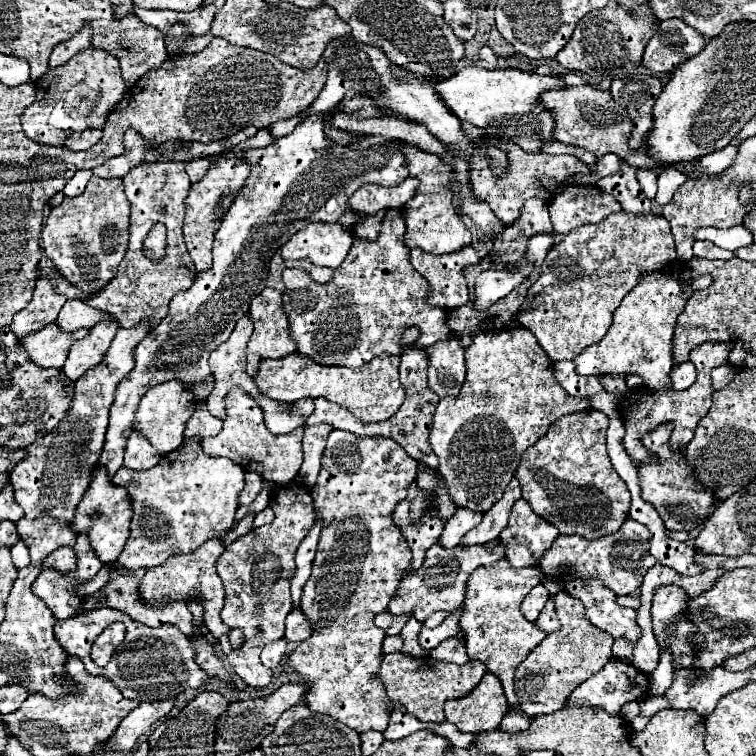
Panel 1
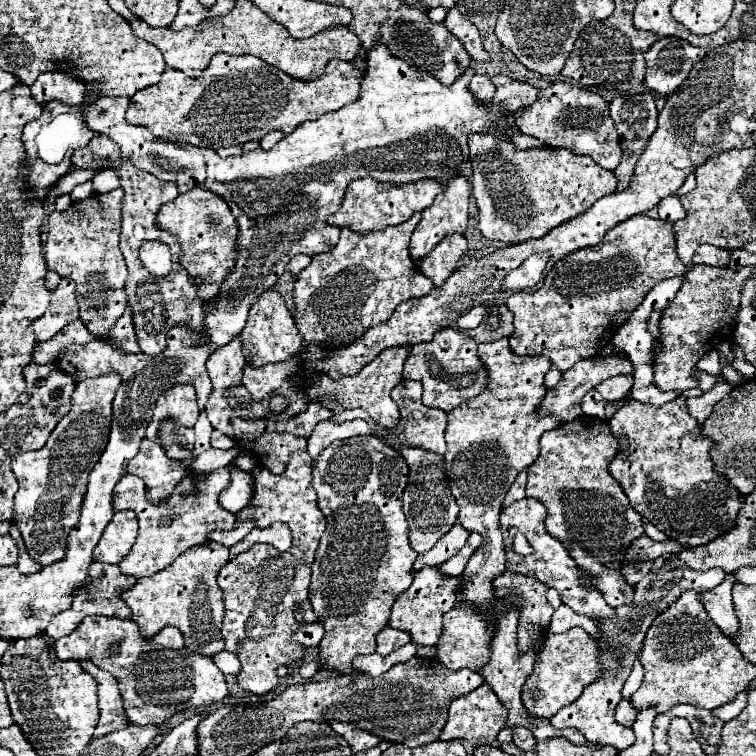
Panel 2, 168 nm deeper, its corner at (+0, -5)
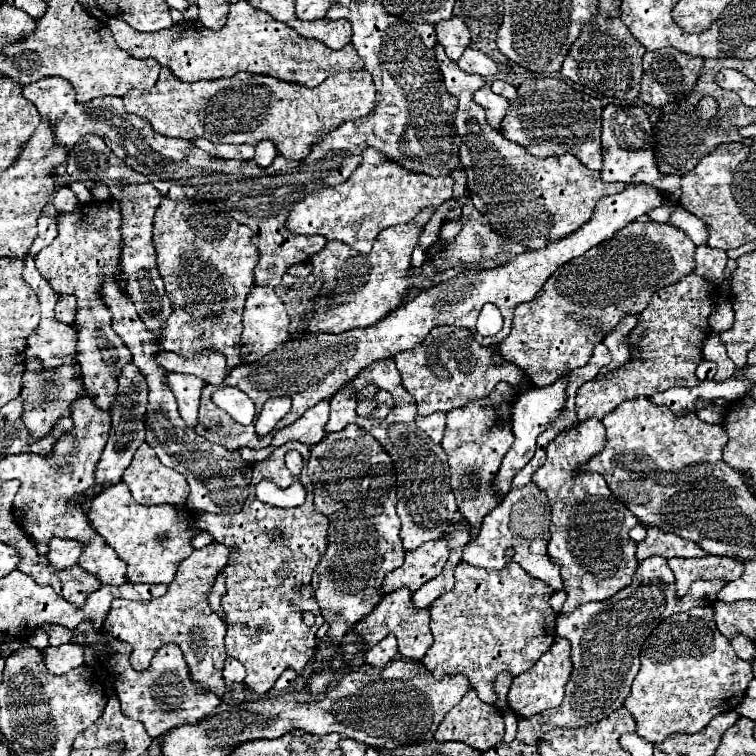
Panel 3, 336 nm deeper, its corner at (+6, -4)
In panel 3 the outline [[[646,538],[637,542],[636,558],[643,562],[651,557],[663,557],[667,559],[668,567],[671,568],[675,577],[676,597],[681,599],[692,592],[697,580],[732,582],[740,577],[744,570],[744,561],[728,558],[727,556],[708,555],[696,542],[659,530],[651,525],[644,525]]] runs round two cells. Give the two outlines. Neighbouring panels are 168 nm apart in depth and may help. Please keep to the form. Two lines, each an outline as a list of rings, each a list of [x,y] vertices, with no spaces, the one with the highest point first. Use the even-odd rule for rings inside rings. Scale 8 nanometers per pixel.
[[[644,525],[646,538],[637,542],[636,558],[643,562],[651,557],[671,558],[703,558],[708,556],[696,542],[659,530],[651,525]]]
[[[708,555],[703,558],[667,559],[675,577],[676,597],[681,599],[692,592],[697,580],[732,582],[744,570],[744,561],[727,556]]]

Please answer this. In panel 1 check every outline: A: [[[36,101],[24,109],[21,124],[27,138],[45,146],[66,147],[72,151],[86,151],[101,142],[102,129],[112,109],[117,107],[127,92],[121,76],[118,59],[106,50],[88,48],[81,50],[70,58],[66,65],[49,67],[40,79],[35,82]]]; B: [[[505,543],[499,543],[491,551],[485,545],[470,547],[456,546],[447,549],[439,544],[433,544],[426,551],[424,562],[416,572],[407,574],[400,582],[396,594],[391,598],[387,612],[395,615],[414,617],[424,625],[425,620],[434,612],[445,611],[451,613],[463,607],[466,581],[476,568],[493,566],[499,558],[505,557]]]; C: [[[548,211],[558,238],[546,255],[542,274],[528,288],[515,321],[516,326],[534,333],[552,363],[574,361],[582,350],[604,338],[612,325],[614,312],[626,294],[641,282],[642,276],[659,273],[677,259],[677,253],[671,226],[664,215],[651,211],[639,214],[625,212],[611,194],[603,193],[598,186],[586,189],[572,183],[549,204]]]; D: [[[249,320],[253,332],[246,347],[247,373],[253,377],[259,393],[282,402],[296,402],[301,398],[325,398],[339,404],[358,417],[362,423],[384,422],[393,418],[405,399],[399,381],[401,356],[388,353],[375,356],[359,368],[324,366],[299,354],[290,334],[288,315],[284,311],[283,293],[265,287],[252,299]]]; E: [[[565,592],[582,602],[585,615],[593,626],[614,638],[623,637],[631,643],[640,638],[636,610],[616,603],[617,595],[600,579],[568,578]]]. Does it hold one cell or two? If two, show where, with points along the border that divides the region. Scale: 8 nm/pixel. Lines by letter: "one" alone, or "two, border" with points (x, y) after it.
A: two, border (101, 129), (89, 128), (84, 131), (74, 131), (65, 140), (65, 146)
B: one
C: two, border (621, 210), (610, 213), (599, 221), (578, 224), (567, 233), (558, 236)
D: two, border (296, 351), (281, 357), (265, 357), (258, 363), (253, 376)
E: one

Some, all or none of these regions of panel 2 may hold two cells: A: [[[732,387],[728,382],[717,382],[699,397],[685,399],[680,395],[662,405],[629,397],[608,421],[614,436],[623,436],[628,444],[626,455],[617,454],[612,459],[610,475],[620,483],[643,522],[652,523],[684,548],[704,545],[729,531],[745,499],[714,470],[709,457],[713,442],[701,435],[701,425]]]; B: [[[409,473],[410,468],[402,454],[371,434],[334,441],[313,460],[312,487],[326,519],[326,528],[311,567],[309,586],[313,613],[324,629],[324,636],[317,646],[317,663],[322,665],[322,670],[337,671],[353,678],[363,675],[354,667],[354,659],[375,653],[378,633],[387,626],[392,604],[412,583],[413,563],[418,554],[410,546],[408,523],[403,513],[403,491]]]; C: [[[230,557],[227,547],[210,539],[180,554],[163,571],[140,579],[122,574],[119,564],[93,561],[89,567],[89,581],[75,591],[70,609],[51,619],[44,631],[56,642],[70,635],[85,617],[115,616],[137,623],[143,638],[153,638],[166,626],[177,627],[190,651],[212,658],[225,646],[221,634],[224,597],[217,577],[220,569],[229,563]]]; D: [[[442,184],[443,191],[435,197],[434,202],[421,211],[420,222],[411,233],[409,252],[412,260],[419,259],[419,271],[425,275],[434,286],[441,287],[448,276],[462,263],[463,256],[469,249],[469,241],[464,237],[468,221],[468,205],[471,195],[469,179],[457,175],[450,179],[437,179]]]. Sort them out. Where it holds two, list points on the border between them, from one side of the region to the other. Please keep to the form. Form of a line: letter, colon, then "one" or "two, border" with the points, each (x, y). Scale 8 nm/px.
A: two, border (685, 399), (686, 411), (700, 426)
B: one
C: two, border (137, 579), (130, 588), (127, 588), (121, 594), (121, 598), (129, 609), (131, 619)
D: two, border (463, 235), (458, 232), (448, 234), (427, 255), (420, 259)

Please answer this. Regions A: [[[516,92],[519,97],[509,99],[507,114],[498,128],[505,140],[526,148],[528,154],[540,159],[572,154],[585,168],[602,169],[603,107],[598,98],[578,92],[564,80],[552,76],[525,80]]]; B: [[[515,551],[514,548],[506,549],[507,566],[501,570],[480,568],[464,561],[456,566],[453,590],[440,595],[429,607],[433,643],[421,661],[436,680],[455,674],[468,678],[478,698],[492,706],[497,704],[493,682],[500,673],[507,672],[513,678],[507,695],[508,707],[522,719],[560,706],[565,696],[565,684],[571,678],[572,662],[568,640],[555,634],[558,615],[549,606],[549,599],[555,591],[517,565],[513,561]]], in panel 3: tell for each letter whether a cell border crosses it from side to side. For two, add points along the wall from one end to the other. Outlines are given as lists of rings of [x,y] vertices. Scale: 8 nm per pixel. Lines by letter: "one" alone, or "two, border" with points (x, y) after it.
A: one
B: two, border (556, 636), (546, 651), (528, 669), (513, 679)

